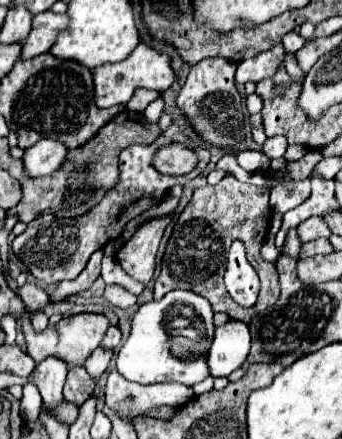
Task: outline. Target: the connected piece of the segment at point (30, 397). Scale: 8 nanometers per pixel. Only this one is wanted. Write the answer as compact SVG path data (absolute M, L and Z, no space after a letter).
M29 382L23 386L23 395L20 400L21 415L26 421L38 419L43 406L41 395L37 387Z

